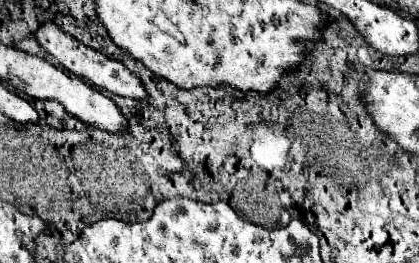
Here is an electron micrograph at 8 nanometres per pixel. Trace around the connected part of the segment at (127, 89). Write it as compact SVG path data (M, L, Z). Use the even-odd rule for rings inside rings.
M46 21L42 23L36 33L34 33L38 45L44 49L44 53L52 55L66 71L70 71L72 75L80 77L80 79L86 79L90 83L94 83L96 87L102 87L110 93L116 93L116 95L122 95L122 97L132 97L132 99L144 99L146 93L144 93L144 87L140 83L140 79L136 75L132 75L120 61L114 61L114 59L108 59L106 55L102 55L100 51L80 43L76 37L64 33L56 23L52 21Z

